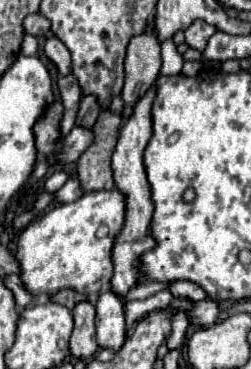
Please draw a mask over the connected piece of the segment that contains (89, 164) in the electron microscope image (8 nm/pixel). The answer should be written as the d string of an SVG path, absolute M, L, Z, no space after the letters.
M109 110L99 114L93 126L93 144L77 160L77 180L85 192L111 190L115 186L111 176L111 154L119 138L121 122L121 116L111 114Z

